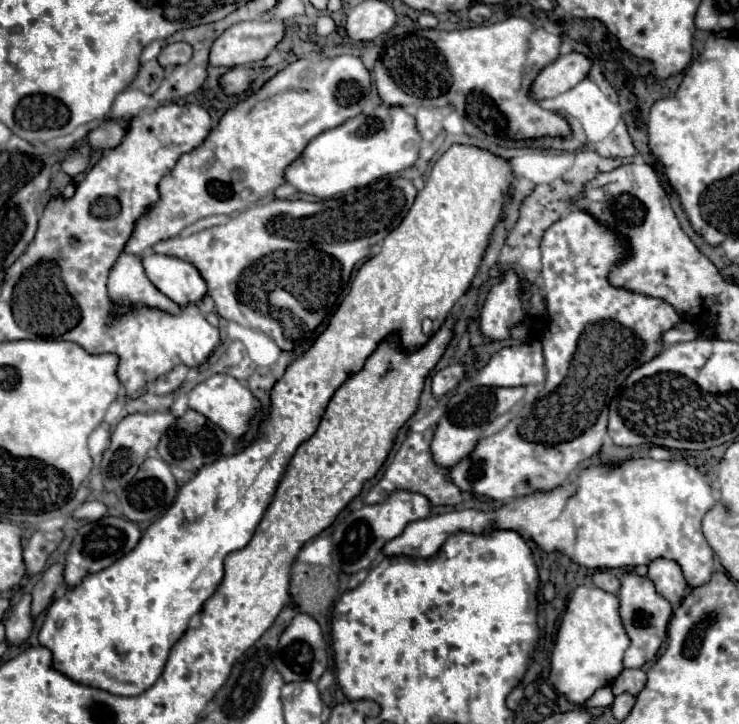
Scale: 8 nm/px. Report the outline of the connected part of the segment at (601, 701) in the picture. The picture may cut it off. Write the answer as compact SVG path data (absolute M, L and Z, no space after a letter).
M605 686L605 688L599 688L599 690L597 690L589 700L587 700L587 706L601 706L601 708L609 708L609 706L613 704L613 700L615 700L615 696L613 696L611 688Z

